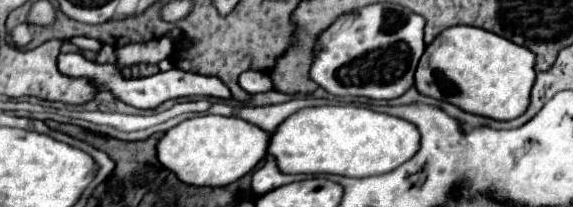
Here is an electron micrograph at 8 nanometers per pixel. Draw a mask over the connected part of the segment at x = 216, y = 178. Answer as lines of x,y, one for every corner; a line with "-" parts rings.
198,115
168,129
158,141
158,161
182,183
194,187
224,187
246,175
264,159
270,133
236,117

